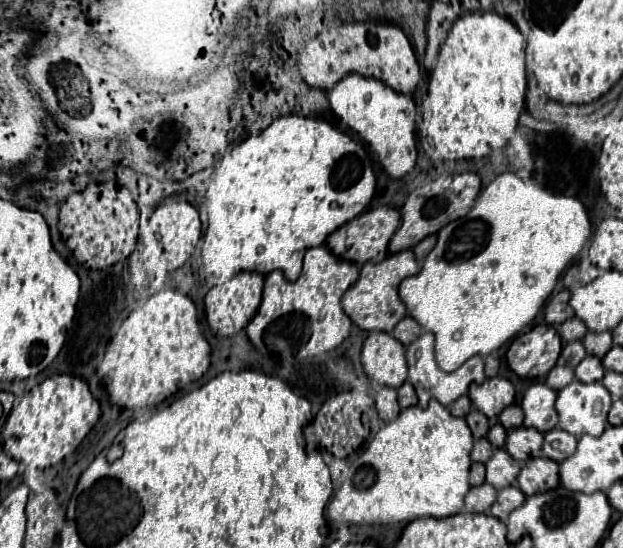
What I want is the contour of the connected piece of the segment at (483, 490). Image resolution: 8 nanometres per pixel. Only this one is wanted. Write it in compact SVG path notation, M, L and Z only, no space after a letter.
M482 483L478 487L472 487L466 495L466 511L470 513L488 513L492 503L496 501L496 489L492 485Z

